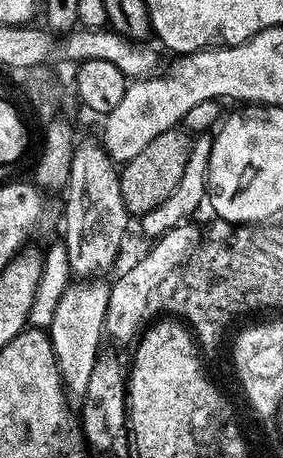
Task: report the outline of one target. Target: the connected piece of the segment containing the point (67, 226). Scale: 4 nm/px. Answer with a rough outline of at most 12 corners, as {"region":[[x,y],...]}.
{"region":[[92,138],[72,151],[64,235],[77,279],[116,262],[130,215]]}

